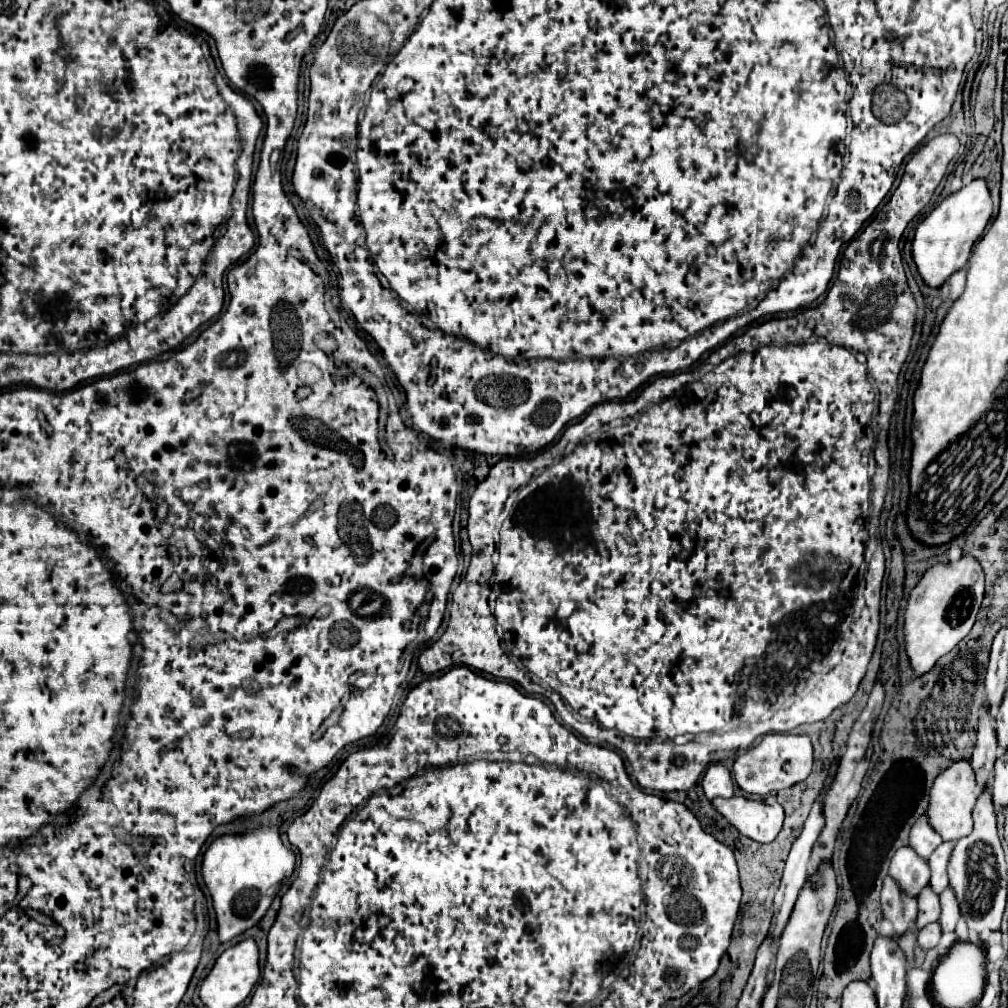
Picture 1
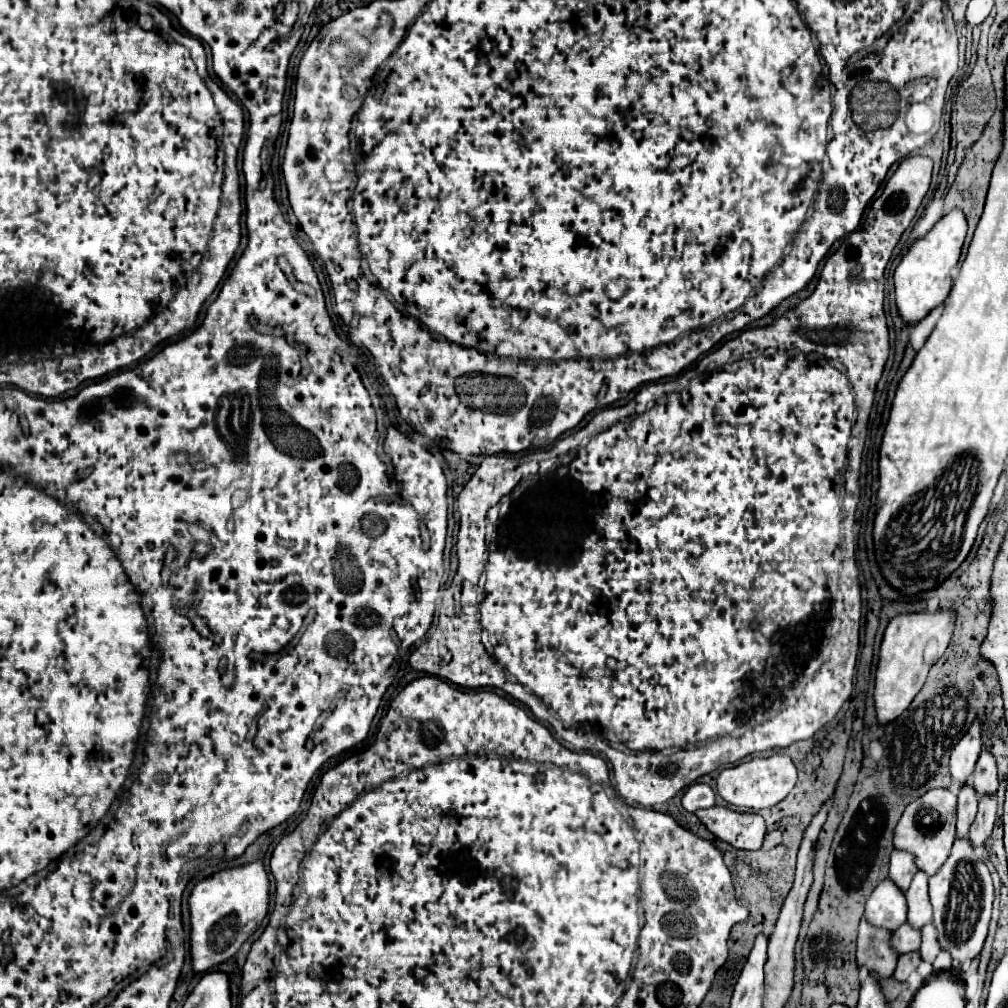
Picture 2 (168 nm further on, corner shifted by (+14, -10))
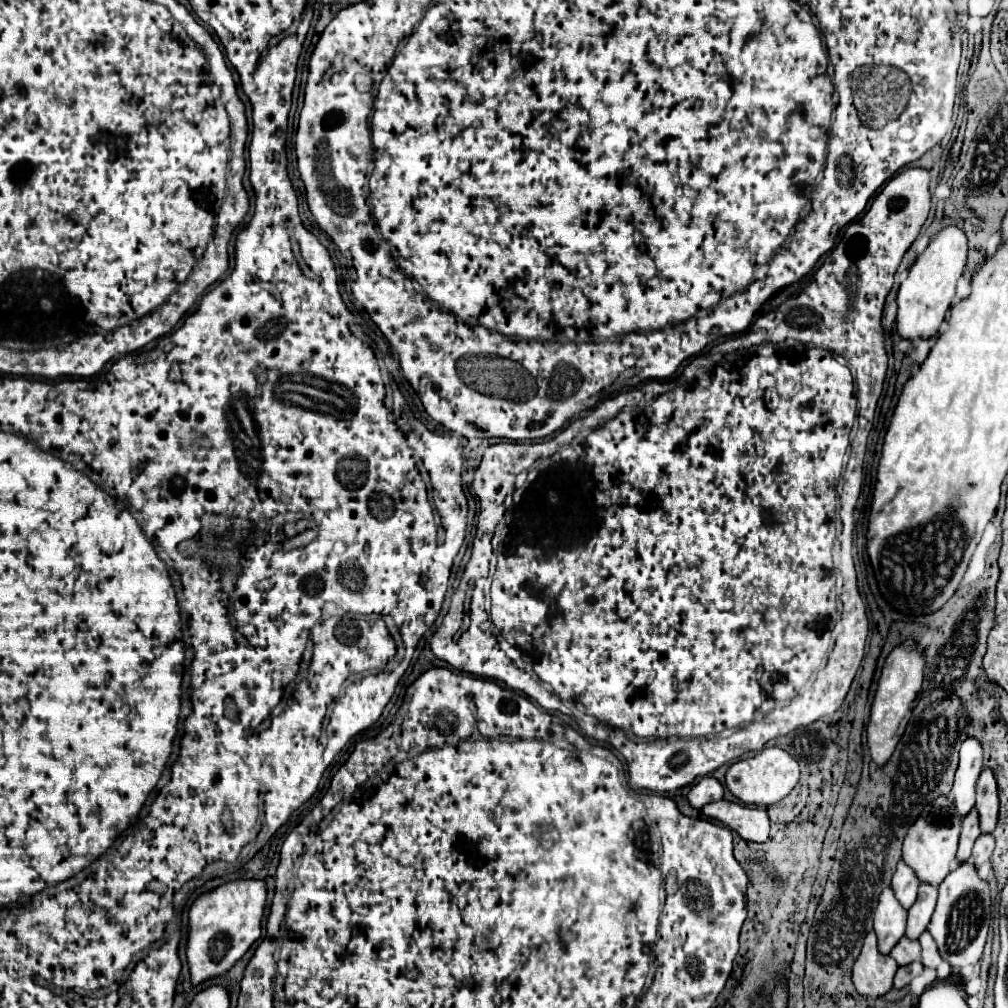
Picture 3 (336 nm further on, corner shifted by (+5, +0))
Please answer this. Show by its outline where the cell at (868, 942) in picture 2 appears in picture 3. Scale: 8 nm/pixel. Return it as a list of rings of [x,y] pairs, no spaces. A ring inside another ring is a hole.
[[[871,931],[865,937],[861,955],[853,965],[853,983],[857,991],[869,999],[877,999],[885,995],[893,987],[893,977],[897,971],[897,963],[893,957],[883,955],[877,947],[877,935]]]

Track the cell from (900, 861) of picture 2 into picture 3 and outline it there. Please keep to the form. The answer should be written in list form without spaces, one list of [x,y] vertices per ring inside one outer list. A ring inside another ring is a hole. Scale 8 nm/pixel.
[[[903,859],[897,865],[897,871],[895,871],[893,881],[891,881],[891,887],[895,891],[895,897],[899,899],[899,903],[905,909],[909,909],[915,903],[919,879],[917,879],[917,875],[913,875],[913,869]]]

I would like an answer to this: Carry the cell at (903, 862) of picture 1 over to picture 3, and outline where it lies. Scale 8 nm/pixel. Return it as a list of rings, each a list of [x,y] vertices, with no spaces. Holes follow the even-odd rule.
[[[885,887],[885,891],[881,891],[873,919],[875,933],[879,937],[879,951],[887,955],[895,947],[895,943],[905,935],[907,923],[907,911],[901,907],[901,903],[897,903],[891,887]]]

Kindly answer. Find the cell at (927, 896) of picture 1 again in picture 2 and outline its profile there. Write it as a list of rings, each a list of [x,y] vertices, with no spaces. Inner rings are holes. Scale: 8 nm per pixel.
[[[904,923],[900,929],[896,929],[892,933],[890,945],[898,955],[912,953],[912,951],[916,951],[920,947],[920,931],[916,931],[916,929],[912,929],[910,925]]]

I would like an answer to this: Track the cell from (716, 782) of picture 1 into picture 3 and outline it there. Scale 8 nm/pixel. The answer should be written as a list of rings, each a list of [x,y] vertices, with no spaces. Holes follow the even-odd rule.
[[[703,777],[691,787],[687,799],[689,799],[691,807],[701,809],[705,803],[723,799],[723,785],[715,777]]]

